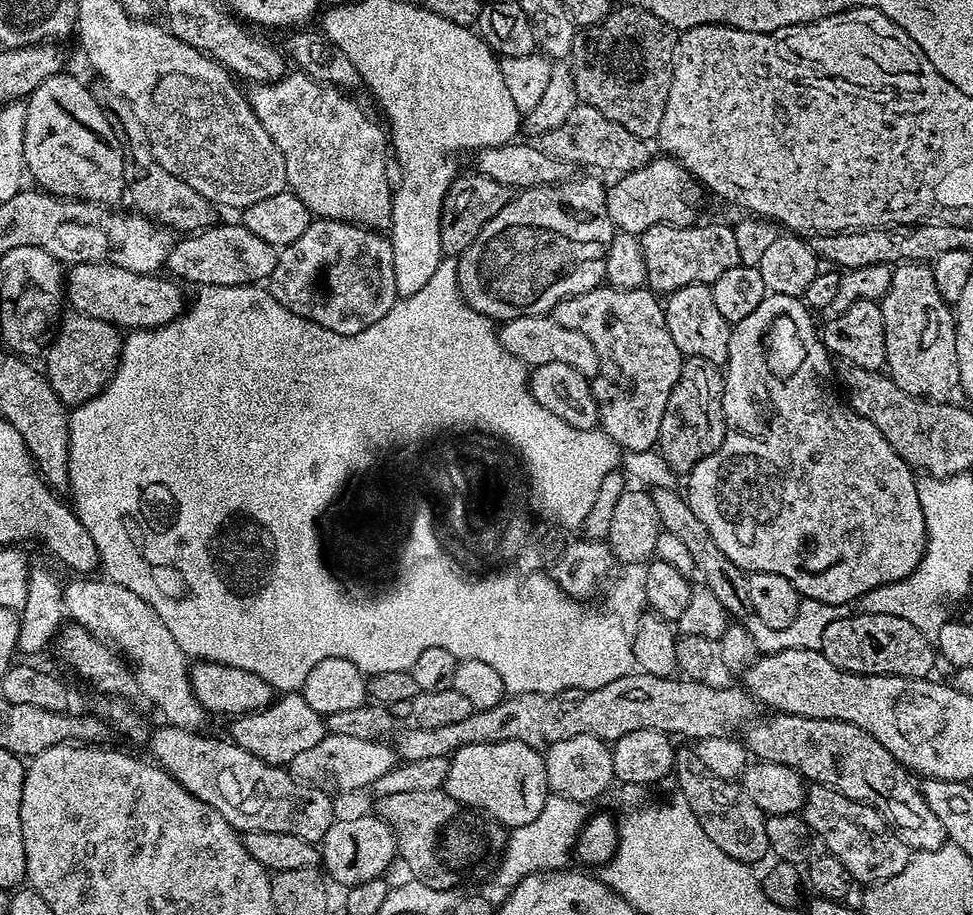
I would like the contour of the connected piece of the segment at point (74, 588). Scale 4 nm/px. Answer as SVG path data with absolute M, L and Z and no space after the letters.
M72 578L63 585L67 619L107 642L127 661L136 673L140 696L148 699L171 727L203 729L206 713L191 688L190 660L174 642L174 634L166 630L162 618L134 590L126 590L126 586L118 586L107 578L92 579L96 578Z

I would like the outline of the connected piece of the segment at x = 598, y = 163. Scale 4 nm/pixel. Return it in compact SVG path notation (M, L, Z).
M577 106L574 114L566 118L558 130L550 130L542 137L542 147L554 158L565 160L568 164L579 166L585 164L588 170L605 168L608 172L624 175L641 169L653 159L649 141L638 138L618 122L610 122L606 114L598 114L598 110L587 106Z

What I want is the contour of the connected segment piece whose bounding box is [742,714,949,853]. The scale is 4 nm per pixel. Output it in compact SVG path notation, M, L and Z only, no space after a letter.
M787 714L769 716L772 716L769 720L760 718L749 723L742 736L749 753L757 761L781 763L782 766L792 767L794 771L803 776L805 781L833 788L846 798L870 805L874 810L878 810L878 814L882 814L888 827L913 853L938 850L949 843L942 822L938 822L934 810L930 810L930 806L926 806L926 798L920 793L920 784L914 779L913 773L898 763L894 754L890 754L890 750L886 750L886 746L882 746L882 742L878 742L870 734L866 734L866 730L841 720L815 720L805 716Z

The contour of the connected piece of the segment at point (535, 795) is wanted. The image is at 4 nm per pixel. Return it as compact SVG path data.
M494 742L493 744L462 746L452 753L448 761L448 777L443 789L465 808L471 808L491 818L508 830L526 826L526 822L534 822L534 818L542 814L542 806L548 801L550 795L543 755L537 749L526 746L522 742Z

